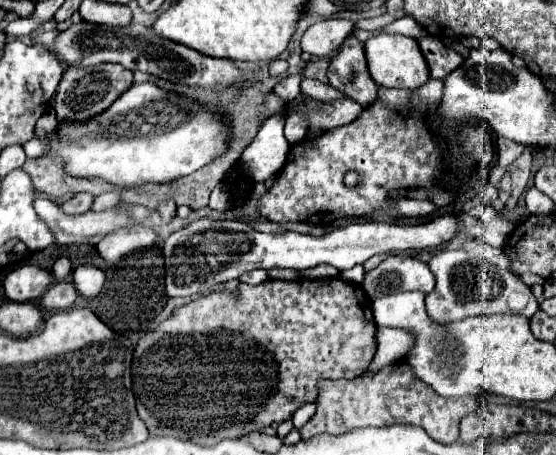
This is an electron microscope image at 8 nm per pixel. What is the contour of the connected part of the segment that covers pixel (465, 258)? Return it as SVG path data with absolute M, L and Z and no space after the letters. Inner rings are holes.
M464 250L436 254L430 260L430 268L436 276L436 286L426 294L426 310L430 318L440 324L486 314L522 314L532 318L538 312L538 300L520 276L514 276L510 270L498 268L490 262L482 262Z

